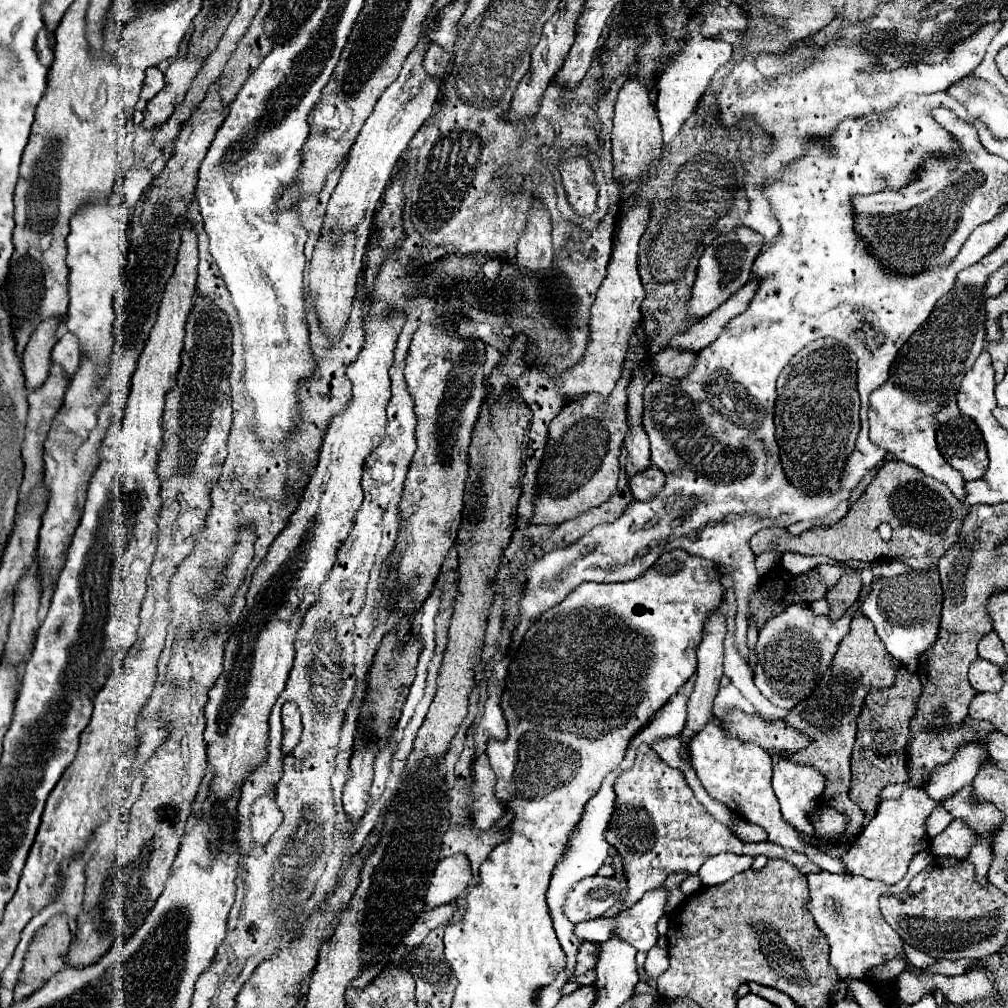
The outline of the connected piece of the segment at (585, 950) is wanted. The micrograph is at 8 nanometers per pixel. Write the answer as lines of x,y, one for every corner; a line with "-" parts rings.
582,943
580,951
578,951
578,963
576,963
576,975
584,975
586,971
596,967
596,961
600,957
600,945
596,943

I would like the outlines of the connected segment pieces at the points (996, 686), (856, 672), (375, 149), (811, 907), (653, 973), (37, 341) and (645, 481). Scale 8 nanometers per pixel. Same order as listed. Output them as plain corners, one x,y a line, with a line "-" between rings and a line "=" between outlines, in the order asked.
978,657
970,665
968,681
974,687
974,691
978,691
978,693
1000,691
1002,689
1002,669
996,663
990,663
990,661
=
856,615
852,619
852,633
844,637
840,643
836,657
832,659
832,665
828,671
822,675
818,687
810,697
800,701
784,719
790,727
798,729
800,733
812,737
810,745
798,753
784,753
782,759
788,759
792,763
800,765
810,765
816,771
824,773
826,787
824,793
820,795
820,801
824,807
832,807
838,813
848,817
848,825
844,831
844,837
848,841
856,839
858,833
864,827
864,813
858,809
850,797
850,755
852,755
852,745
856,739
856,721
864,703
864,695
868,693
870,687
888,687
894,681
896,671
900,669
900,661
896,661
882,645
880,637
874,631
872,621
864,615
=
426,35
420,37
418,45
406,57
398,79
382,93
380,101
376,103
376,109
364,123
364,129
360,131
356,143
352,145
346,167
342,169
340,183
336,185
328,203
322,235
314,249
314,257
310,261
310,273
308,273
310,295
308,297
312,299
316,307
322,333
330,337
332,343
334,341
338,343
344,335
344,327
352,309
352,299
362,279
364,247
370,237
370,225
372,225
376,203
380,201
384,187
390,181
392,169
398,163
400,155
406,151
410,139
432,115
434,111
432,105
436,103
438,93
440,93
438,89
440,83
428,77
422,67
428,41
430,39
=
822,871
806,877
810,887
808,911
814,915
816,925
826,933
826,939
830,943
830,963
840,973
840,979
864,979
866,971
874,965
882,965
884,961
894,957
904,957
902,939
882,917
878,899
882,895
904,891
914,877
904,875
904,879
892,887
850,873
=
652,947
648,951
646,963
644,963
644,971
648,975
648,981
654,981
656,977
660,977
666,969
668,969
668,949
=
44,321
44,325
40,325
40,329
36,329
36,333
32,335
32,339
22,355
22,367
24,367
24,377
26,377
28,389
36,389
48,377
50,351
62,331
64,329
60,323
=
648,467
648,471
636,475
636,479
630,481
630,489
636,501
650,501
656,497
666,483
666,475
658,467

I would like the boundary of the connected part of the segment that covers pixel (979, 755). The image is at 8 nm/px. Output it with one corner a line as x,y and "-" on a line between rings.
964,741
964,745
960,745
956,755
948,763
932,771
928,783
924,785
924,791
934,801
946,801
974,781
984,757
988,757
988,751
984,751
982,741

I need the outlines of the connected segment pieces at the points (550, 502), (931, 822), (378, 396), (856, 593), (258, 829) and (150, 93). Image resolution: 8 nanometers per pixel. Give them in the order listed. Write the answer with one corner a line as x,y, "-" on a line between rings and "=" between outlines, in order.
622,371
622,377
618,379
614,391
604,399
598,393
588,393
580,401
570,401
562,413
552,421
550,425
550,441
546,447
546,457
540,467
538,483
540,483
540,495
534,499
534,517
532,523
564,523
568,519
574,519
582,515
584,511
604,503
612,493
616,493
616,481
620,473
620,451
624,437
628,433
628,385
630,385
630,373
=
938,803
936,805
936,809
930,813
930,817
928,817
928,833
930,833
930,837
936,837
936,835
940,835
950,823
952,823
952,815
944,809
944,805
942,803
=
386,309
384,317
378,317
370,313
364,319
364,345
358,353
356,361
352,361
346,369
346,377
352,383
352,399
348,401
346,409
336,413
328,425
328,431
324,435
324,443
318,453
318,465
314,469
312,479
308,481
306,489
302,491
302,499
292,513
288,527
276,537
276,541
270,545
268,555
254,571
248,595
246,595
246,607
244,607
244,619
240,619
234,625
234,631
226,643
224,653
224,671
218,677
216,685
210,689
210,701
206,705
206,751
208,761
214,765
216,775
212,779
212,791
216,801
230,801
234,797
234,789
244,783
248,777
248,771
252,765
258,765
266,759
266,743
268,743
268,717
270,709
274,707
280,693
286,689
288,673
294,665
294,637
304,621
304,615
312,603
320,597
320,585
328,579
338,549
348,539
356,513
362,505
362,465
366,457
384,441
386,435
386,405
390,401
390,377
388,369
392,365
394,349
398,333
402,331
402,325
406,321
406,313
402,311
390,311
=
860,569
844,573
834,587
828,589
826,601
830,605
830,619
836,621
846,613
846,609
858,601
862,591
862,581
860,581
=
273,793
260,797
252,805
251,834
256,843
265,845
283,821
=
150,67
146,71
146,79
144,79
144,85
142,85
140,99
150,101
162,87
164,87
164,75
162,75
162,71
158,67

